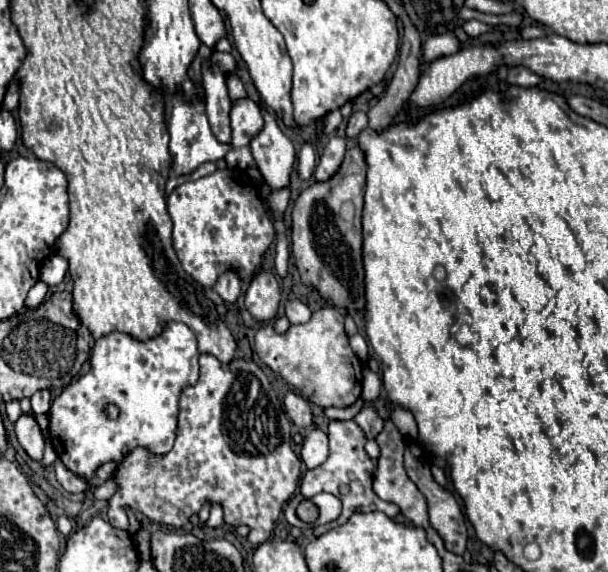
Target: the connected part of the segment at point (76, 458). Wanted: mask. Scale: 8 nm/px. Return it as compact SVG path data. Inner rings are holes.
M169 322L163 332L145 342L123 334L111 332L99 338L91 354L91 370L79 380L63 388L63 392L51 402L47 412L49 418L49 440L64 465L79 478L91 480L105 462L117 462L121 466L123 458L131 454L137 446L147 448L155 456L165 456L177 436L177 416L179 416L179 394L187 386L195 386L199 380L199 350L195 334L183 322ZM115 404L121 414L117 420L105 416L105 408Z

